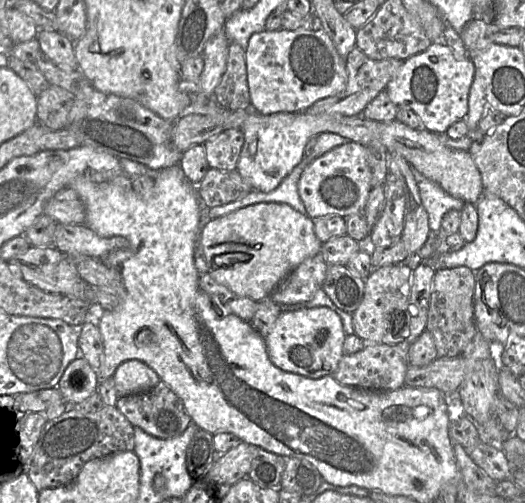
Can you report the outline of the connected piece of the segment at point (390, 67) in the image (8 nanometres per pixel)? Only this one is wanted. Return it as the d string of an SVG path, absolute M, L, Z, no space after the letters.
M355 46L347 56L347 83L345 88L332 96L316 101L304 112L309 114L342 114L345 116L357 116L364 108L383 90L389 81L395 76L404 60L397 58L386 58L373 60L361 49Z

